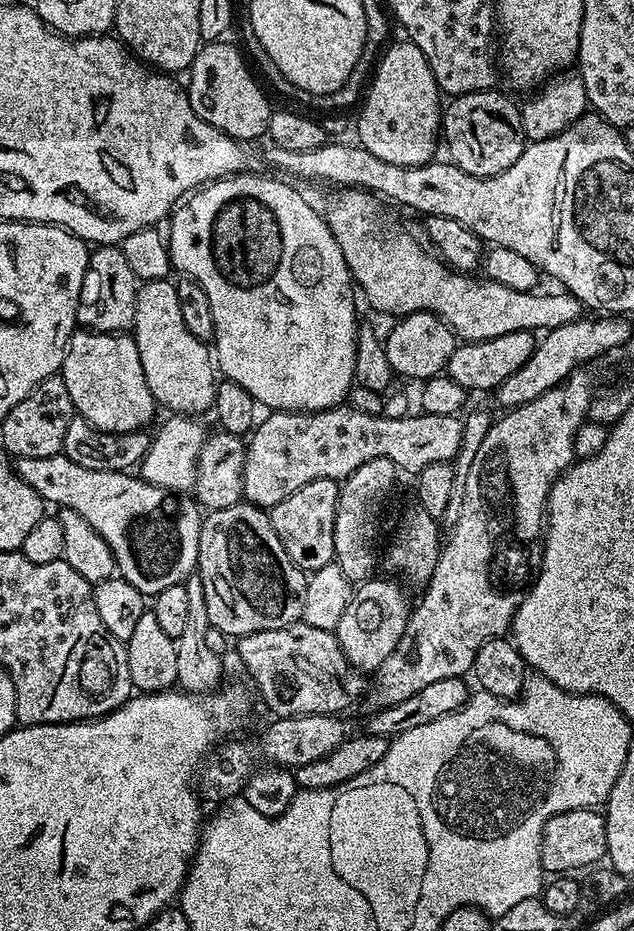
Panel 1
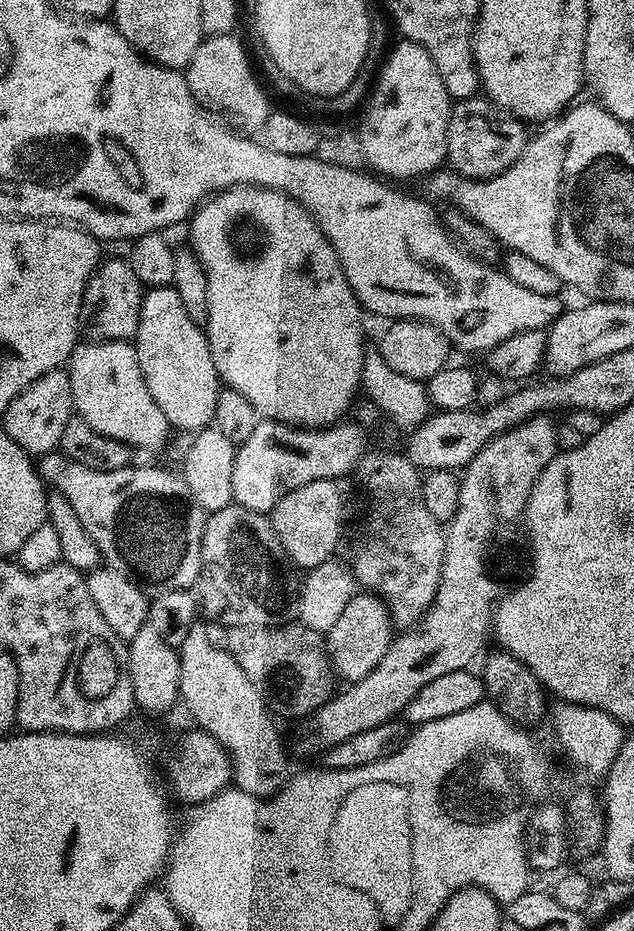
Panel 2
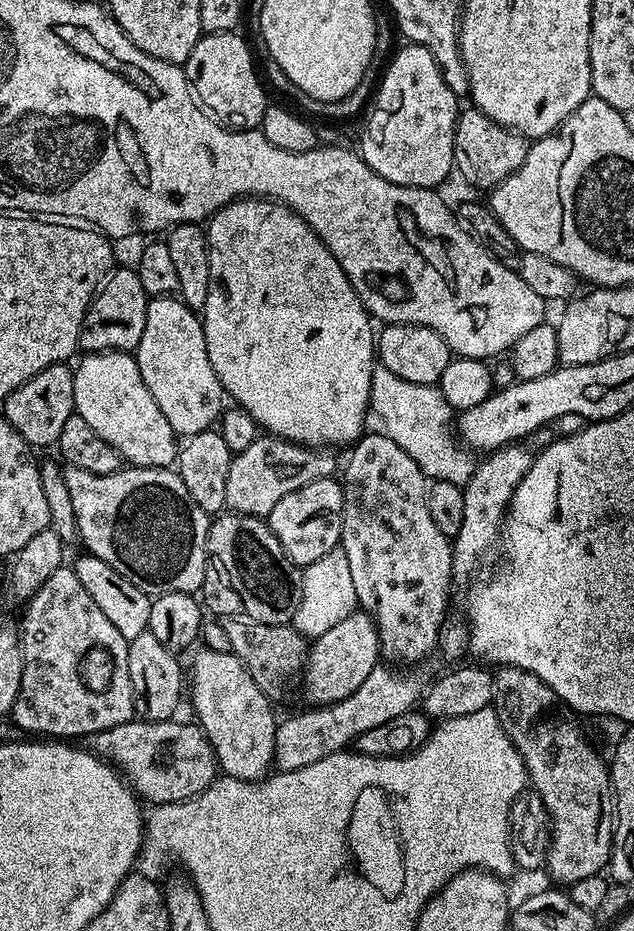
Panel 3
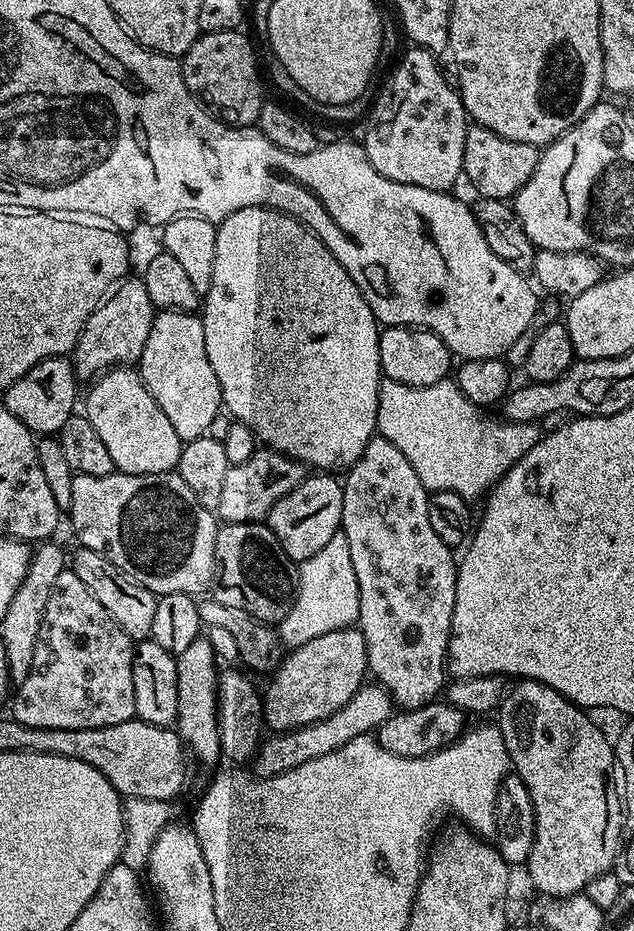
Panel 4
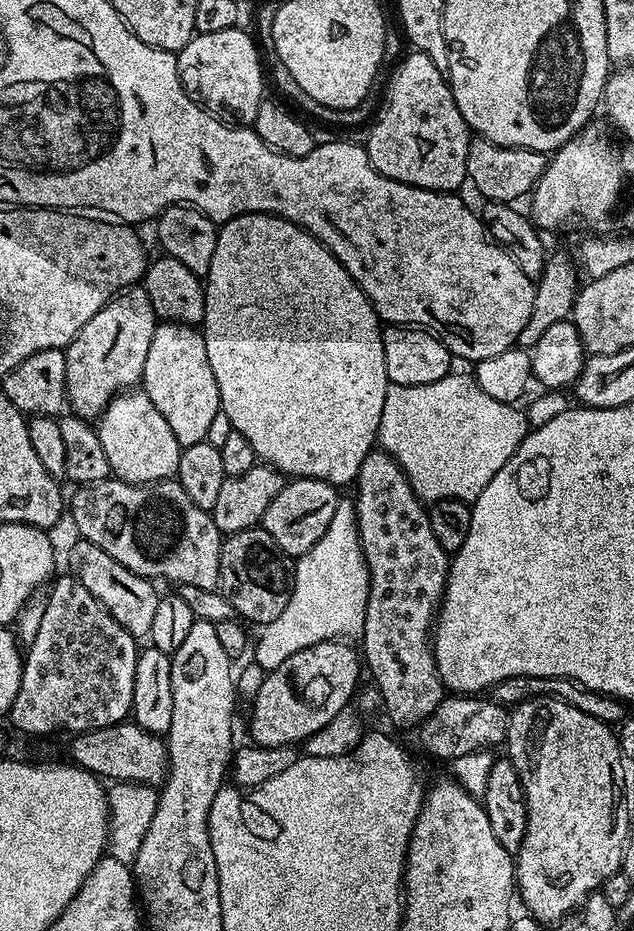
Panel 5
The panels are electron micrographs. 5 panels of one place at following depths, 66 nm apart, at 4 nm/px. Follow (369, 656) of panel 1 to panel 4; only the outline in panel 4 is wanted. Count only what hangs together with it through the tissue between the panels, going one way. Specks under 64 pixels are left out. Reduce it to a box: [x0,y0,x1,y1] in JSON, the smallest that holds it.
[262,627,368,733]

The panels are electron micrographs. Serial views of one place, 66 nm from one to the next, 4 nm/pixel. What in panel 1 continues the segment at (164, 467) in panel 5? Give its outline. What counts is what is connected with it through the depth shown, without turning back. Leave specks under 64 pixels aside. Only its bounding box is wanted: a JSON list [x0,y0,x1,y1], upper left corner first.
[59,330,158,432]

